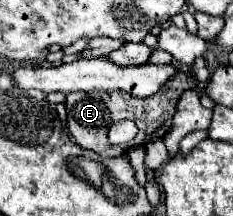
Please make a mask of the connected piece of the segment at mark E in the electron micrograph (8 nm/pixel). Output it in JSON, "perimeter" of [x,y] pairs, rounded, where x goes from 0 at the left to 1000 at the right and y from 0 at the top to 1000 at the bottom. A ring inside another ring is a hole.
{"perimeter":[[[768,329],[742,366],[725,366],[700,403],[682,403],[682,421],[648,449],[579,449],[545,421],[339,421],[339,431],[296,431],[279,495],[288,495],[288,579],[296,579],[296,616],[313,634],[322,662],[339,662],[339,681],[356,690],[391,690],[425,718],[519,718],[562,681],[597,681],[597,671],[631,671],[648,653],[674,653],[691,634],[708,634],[742,579],[742,532],[760,514],[760,468],[777,449],[785,421],[803,412],[837,412],[845,375],[820,338]],[[519,551],[562,551],[588,588],[597,616],[571,653],[536,662],[536,671],[476,671],[459,644],[459,606],[476,569],[502,569]]]}

